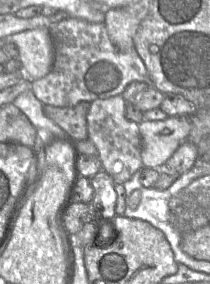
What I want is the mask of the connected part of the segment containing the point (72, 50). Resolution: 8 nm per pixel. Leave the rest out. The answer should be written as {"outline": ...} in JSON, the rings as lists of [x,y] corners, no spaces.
{"outline":[[[66,18],[53,23],[49,28],[53,42],[53,65],[50,72],[43,78],[32,81],[32,91],[44,105],[56,107],[74,107],[80,102],[89,102],[96,99],[107,99],[120,95],[131,82],[150,84],[147,68],[133,48],[128,52],[118,51],[112,44],[105,23],[92,23],[80,18]]]}

